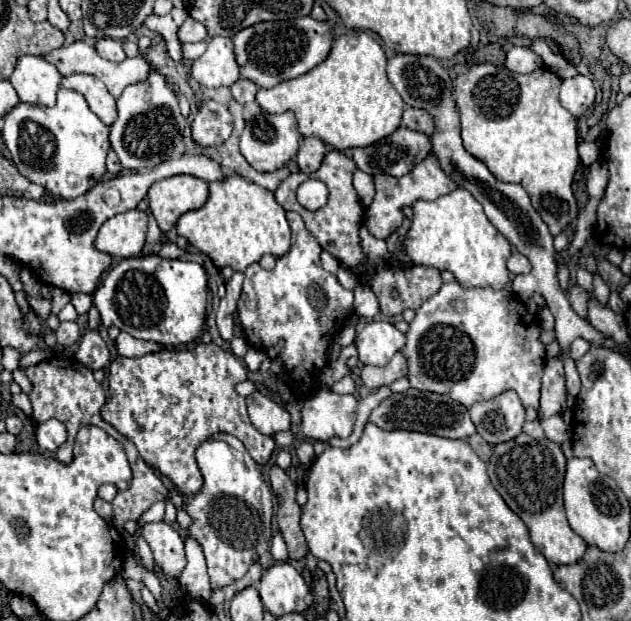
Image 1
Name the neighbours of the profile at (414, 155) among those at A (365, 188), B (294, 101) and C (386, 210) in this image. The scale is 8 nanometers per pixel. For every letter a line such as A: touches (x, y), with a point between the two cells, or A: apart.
A: touches (365, 172)
B: touches (376, 141)
C: touches (406, 173)

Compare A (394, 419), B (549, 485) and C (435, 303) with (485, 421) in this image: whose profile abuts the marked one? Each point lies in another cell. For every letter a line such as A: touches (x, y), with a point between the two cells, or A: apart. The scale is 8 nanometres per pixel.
A: touches (471, 420)
B: touches (509, 440)
C: touches (502, 393)

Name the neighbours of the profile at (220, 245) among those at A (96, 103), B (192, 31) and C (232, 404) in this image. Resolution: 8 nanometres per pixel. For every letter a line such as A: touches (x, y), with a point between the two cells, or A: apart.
A: apart
B: apart
C: apart

